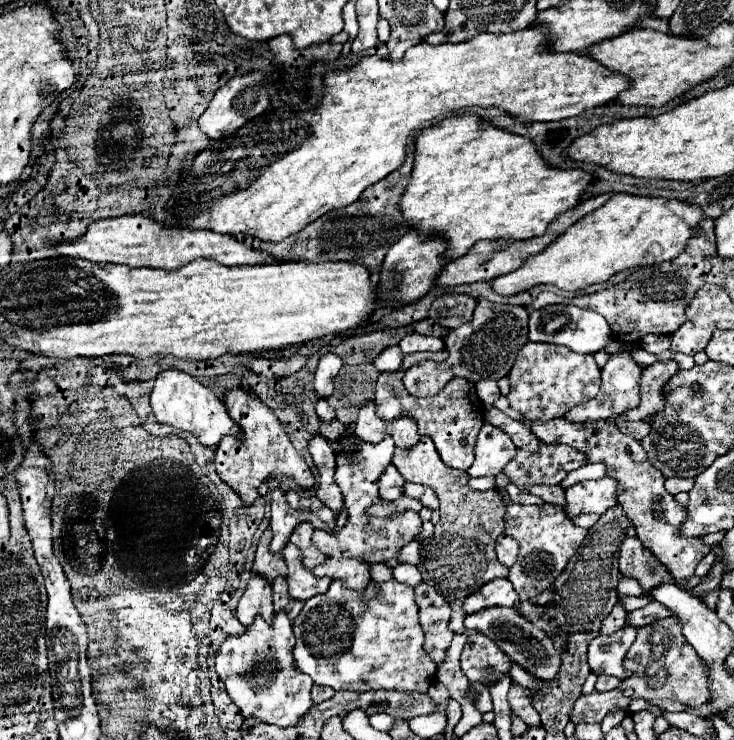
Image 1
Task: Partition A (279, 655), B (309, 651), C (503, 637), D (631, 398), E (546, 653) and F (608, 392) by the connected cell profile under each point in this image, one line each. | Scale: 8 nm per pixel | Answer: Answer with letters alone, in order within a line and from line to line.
A
B
C E
D F

